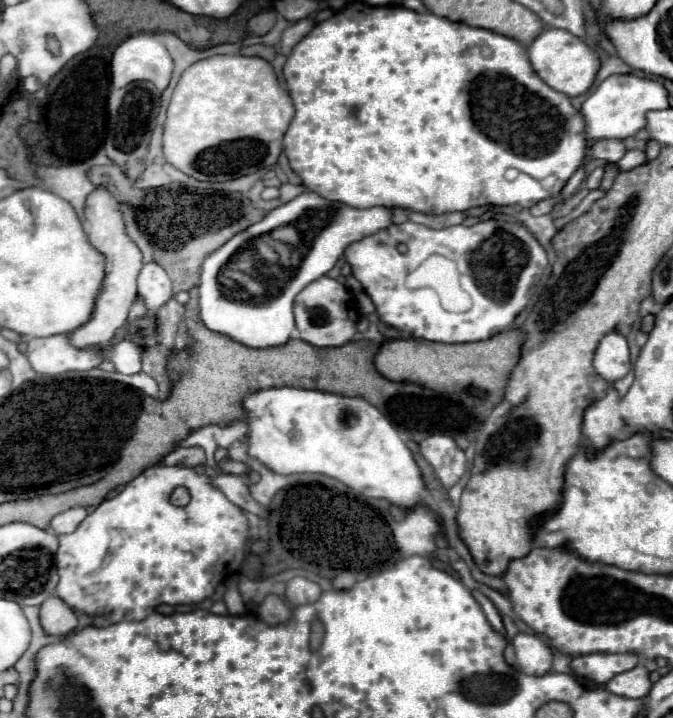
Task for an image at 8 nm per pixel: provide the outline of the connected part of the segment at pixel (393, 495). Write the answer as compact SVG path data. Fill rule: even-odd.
M284 386L252 392L244 400L244 410L246 416L242 420L250 424L250 438L258 442L248 446L248 454L270 470L278 474L314 472L336 478L368 496L368 504L378 510L387 524L390 518L402 522L410 510L424 502L426 484L410 448L390 420L364 398ZM272 426L282 434L272 432Z

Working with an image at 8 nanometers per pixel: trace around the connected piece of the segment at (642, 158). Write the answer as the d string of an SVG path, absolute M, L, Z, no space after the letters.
M628 150L624 154L624 158L618 162L618 166L620 166L620 170L632 170L644 162L646 162L646 154L642 150Z

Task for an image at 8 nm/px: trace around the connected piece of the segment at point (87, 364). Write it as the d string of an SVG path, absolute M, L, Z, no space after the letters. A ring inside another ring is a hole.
M68 334L32 338L26 352L38 374L64 374L70 370L92 370L108 358L108 348L72 348Z

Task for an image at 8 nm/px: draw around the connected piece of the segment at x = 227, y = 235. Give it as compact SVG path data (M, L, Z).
M250 208L250 212L246 216L242 216L238 222L234 222L232 226L220 228L216 232L206 232L206 234L186 242L182 248L178 248L174 252L156 250L154 262L160 264L168 272L170 280L174 282L176 292L190 290L200 284L200 264L204 262L204 258L208 254L212 254L216 248L220 248L222 244L226 244L234 234L238 234L244 228L248 228L250 224L258 222L260 216L262 216L260 210Z

